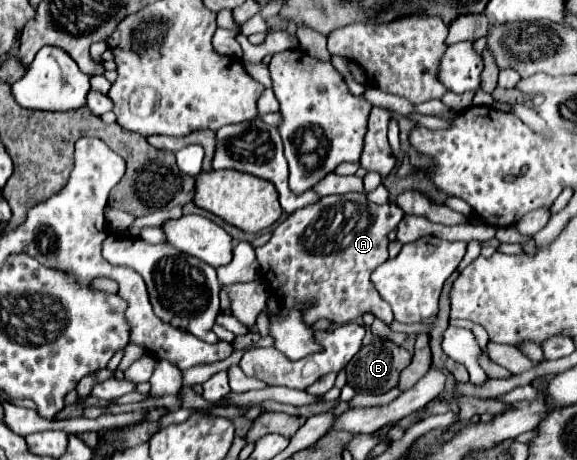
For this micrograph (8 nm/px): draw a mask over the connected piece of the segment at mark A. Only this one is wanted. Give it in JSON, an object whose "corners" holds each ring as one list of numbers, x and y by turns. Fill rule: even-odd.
{"corners":[[365,192,323,196,315,204,295,210,281,224,281,236,273,236,273,240,257,247,255,254,263,278,283,302,283,308,309,304,303,308,303,322,313,324,319,318,329,318,335,324,345,324,371,312,391,324,391,306,371,286,371,274,389,258,387,236,399,222,399,206,393,202,375,204]]}

